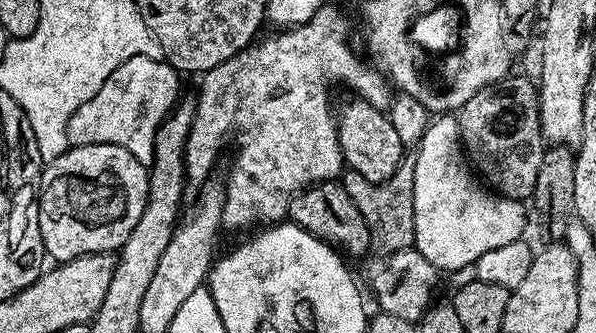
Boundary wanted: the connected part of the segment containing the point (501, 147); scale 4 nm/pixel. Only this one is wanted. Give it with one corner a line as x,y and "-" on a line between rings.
508,76
502,82
481,88
473,100
457,111
459,136
470,165
482,175
492,191
508,200
530,199
534,195
537,168
541,168
545,149
543,132
539,129
536,83
532,79
530,82
527,78
515,77

